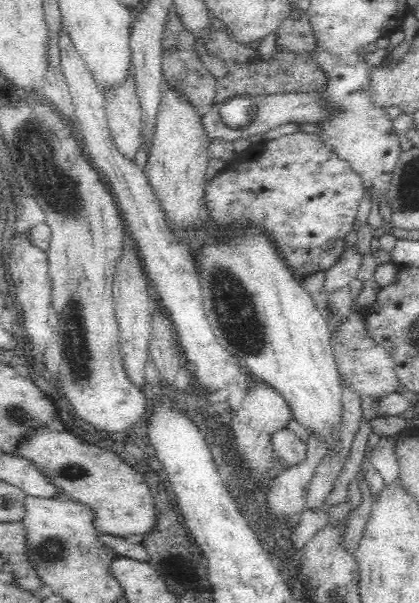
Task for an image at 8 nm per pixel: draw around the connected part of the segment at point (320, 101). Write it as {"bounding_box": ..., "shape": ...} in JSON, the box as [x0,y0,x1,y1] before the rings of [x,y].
{"bounding_box":[204,87,347,141],"shape":[[[328,87],[307,92],[252,96],[250,99],[256,104],[256,106],[258,106],[258,115],[256,115],[250,123],[243,127],[238,127],[238,129],[233,129],[222,121],[222,117],[219,115],[220,107],[215,104],[204,117],[204,127],[209,131],[210,139],[214,139],[214,137],[222,137],[234,141],[238,138],[248,137],[248,135],[265,133],[282,124],[326,123],[326,121],[332,121],[347,113],[347,108],[344,105],[335,103],[333,97],[331,97],[328,91]]]}

